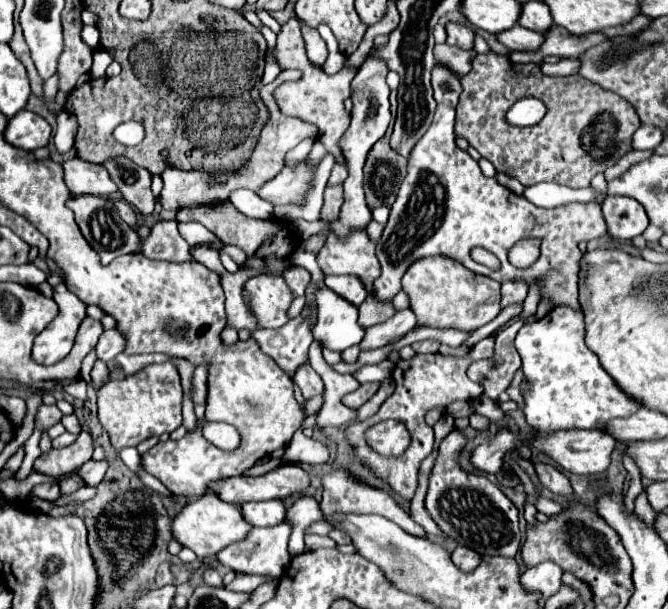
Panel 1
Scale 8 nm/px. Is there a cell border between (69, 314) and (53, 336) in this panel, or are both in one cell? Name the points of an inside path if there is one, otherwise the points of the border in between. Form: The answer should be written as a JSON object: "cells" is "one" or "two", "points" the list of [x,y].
{"cells":"one","points":[[61,325]]}

